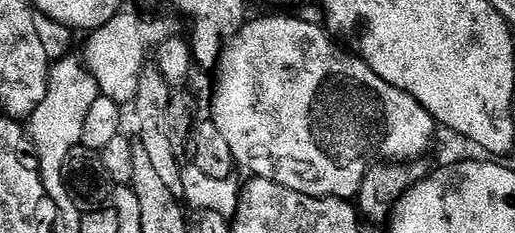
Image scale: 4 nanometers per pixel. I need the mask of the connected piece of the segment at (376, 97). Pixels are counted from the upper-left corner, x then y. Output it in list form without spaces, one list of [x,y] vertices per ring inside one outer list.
[[[289,16],[289,18],[258,18],[247,21],[233,38],[227,41],[221,58],[218,59],[216,75],[218,83],[214,86],[214,114],[212,121],[216,128],[220,128],[220,136],[232,148],[232,156],[239,167],[247,170],[247,175],[272,180],[276,184],[284,184],[284,188],[292,188],[292,192],[300,192],[304,196],[313,198],[345,198],[353,199],[358,193],[360,184],[366,175],[366,169],[375,161],[379,154],[379,159],[393,160],[396,162],[409,162],[415,158],[423,157],[431,149],[435,141],[436,123],[434,117],[422,107],[412,96],[405,94],[400,88],[380,80],[372,68],[363,62],[361,58],[353,53],[347,52],[341,45],[335,42],[329,33],[321,26],[306,24],[304,21]]]

